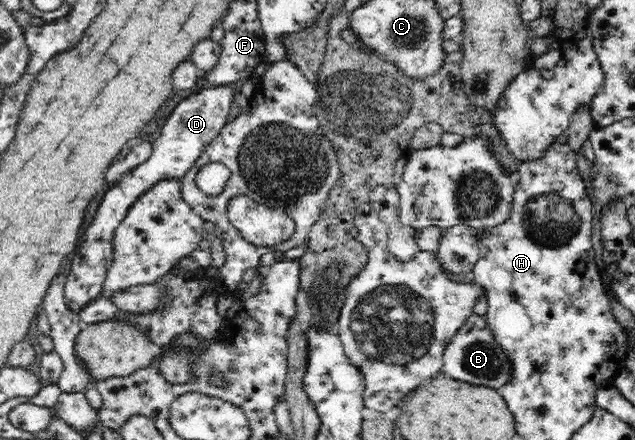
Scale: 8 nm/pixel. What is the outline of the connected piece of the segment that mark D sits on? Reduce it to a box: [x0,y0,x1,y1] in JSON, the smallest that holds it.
[64,80,244,310]

